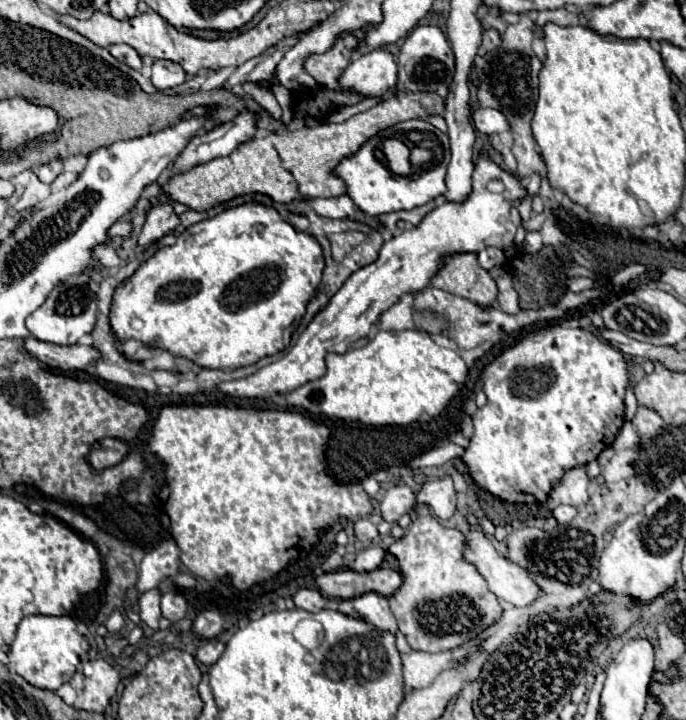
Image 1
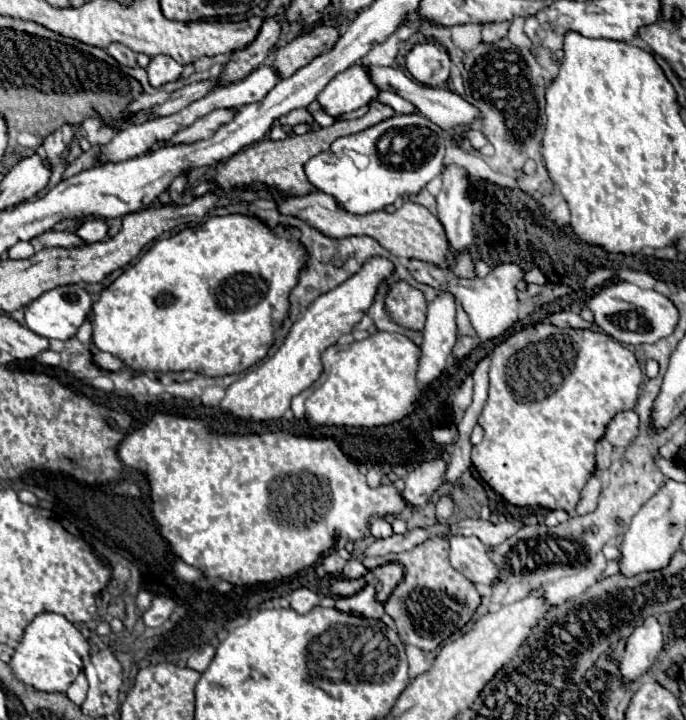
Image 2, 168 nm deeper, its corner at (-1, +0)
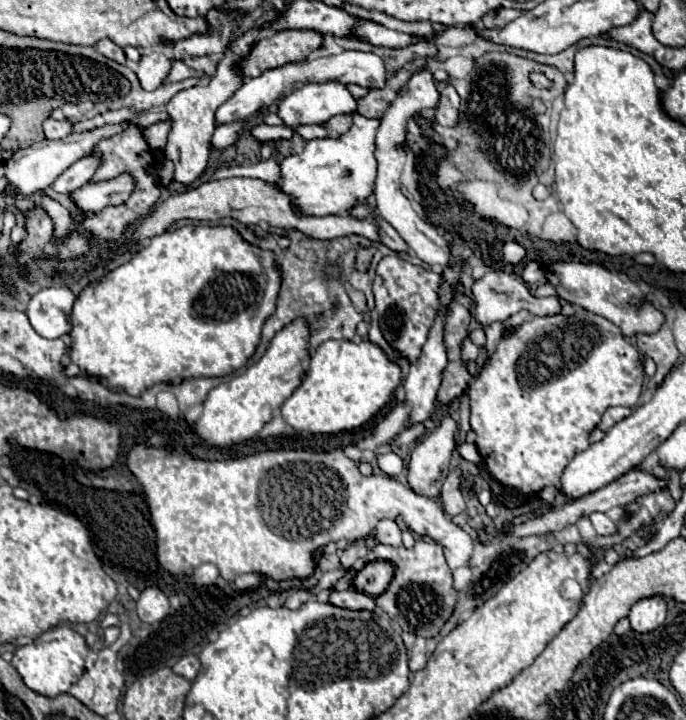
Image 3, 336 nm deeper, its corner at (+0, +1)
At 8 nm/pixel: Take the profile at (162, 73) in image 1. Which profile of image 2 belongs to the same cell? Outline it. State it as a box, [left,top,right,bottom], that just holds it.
[147,56,183,88]

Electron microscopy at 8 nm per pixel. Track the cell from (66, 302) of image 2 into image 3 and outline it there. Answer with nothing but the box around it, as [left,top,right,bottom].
[26,285,74,339]

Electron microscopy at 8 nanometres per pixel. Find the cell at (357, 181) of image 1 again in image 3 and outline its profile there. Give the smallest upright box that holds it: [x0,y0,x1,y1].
[274,113,380,215]

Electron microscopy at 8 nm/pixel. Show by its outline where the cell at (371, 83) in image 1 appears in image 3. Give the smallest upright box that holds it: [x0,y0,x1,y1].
[276,81,356,129]

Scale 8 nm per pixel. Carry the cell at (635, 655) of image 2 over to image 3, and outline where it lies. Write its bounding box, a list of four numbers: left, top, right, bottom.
[628,595,666,633]

